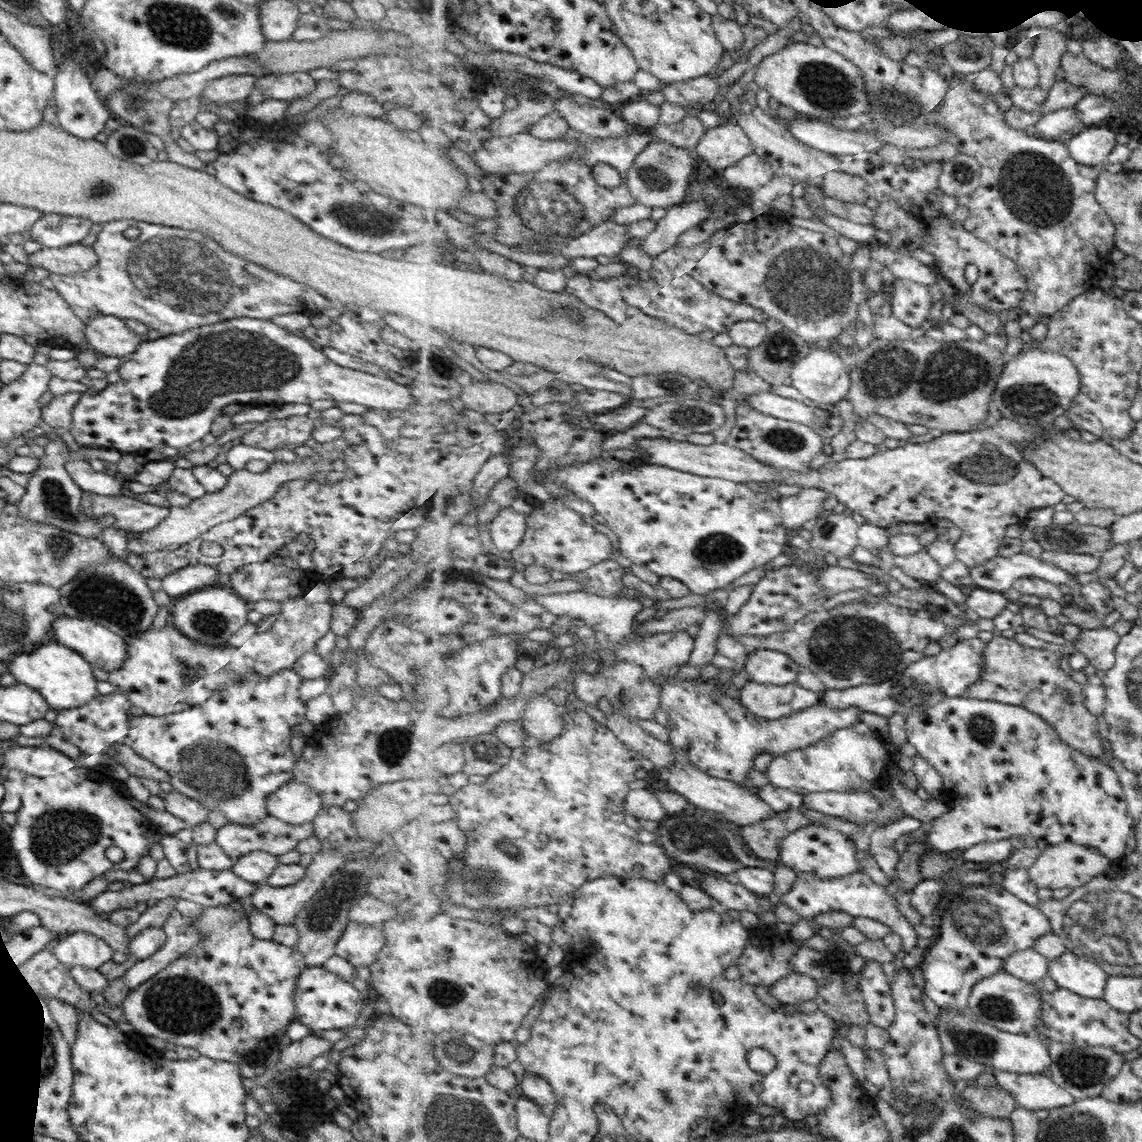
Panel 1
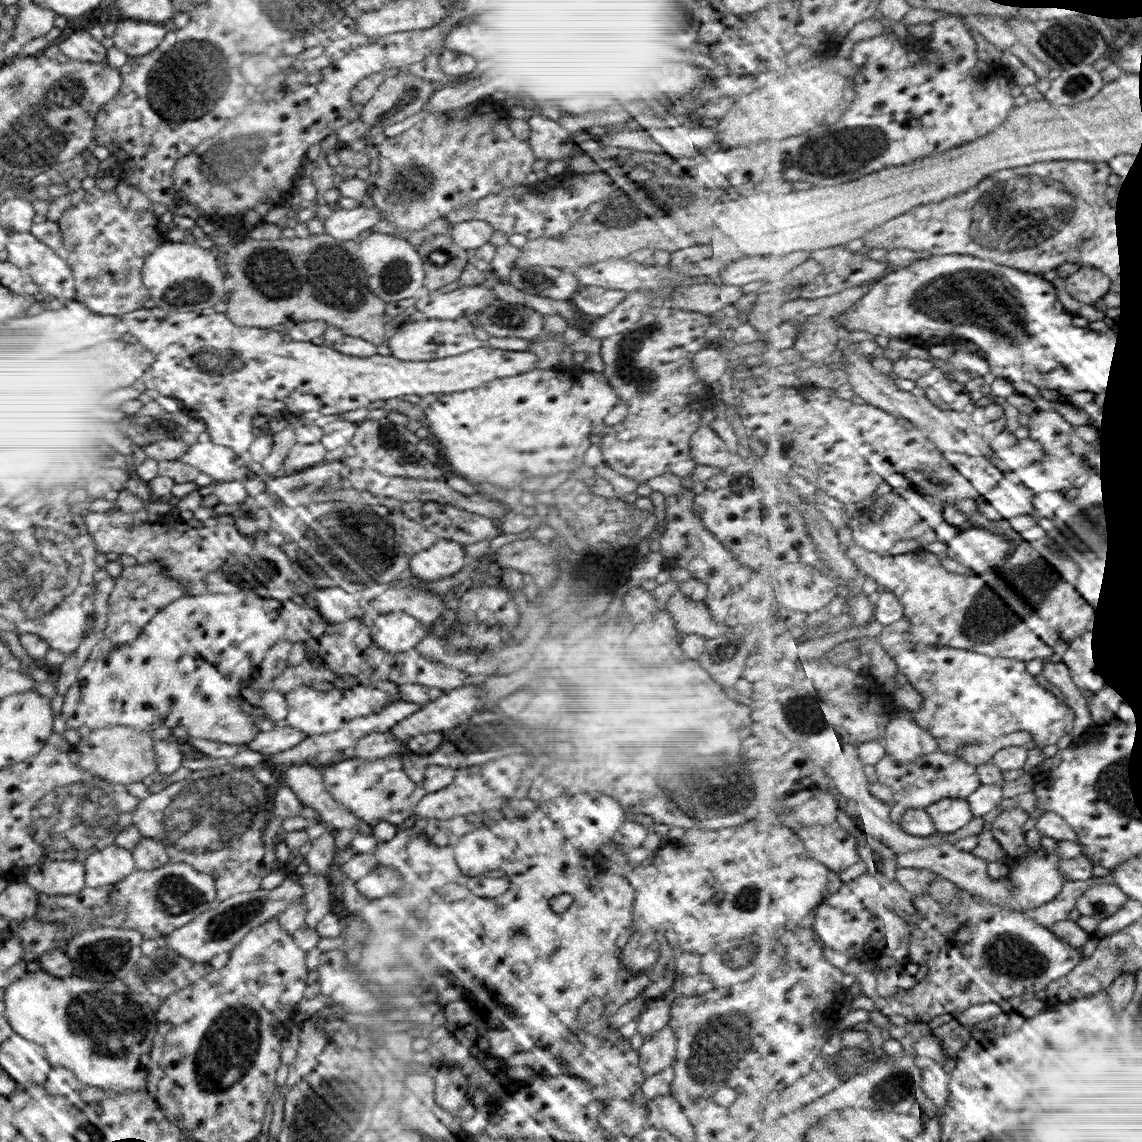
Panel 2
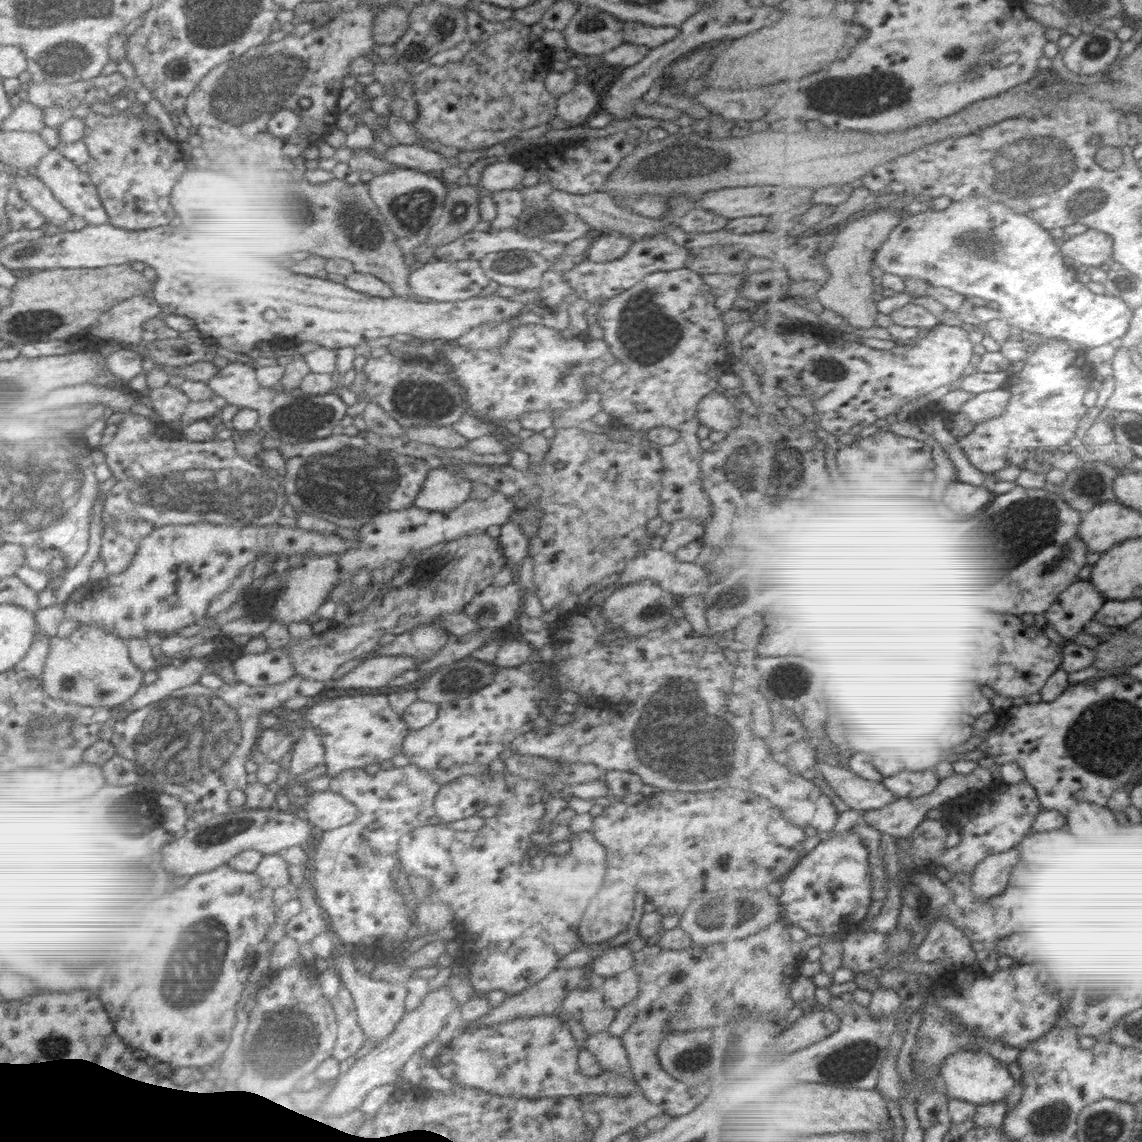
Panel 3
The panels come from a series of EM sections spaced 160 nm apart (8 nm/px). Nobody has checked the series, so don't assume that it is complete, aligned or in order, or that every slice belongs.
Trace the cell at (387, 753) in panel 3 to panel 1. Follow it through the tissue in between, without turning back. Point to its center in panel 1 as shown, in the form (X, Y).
(858, 895)

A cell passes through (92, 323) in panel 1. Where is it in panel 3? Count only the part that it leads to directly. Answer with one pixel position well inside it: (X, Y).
(1094, 248)

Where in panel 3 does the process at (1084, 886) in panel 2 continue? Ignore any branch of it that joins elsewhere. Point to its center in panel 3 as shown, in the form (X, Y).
(993, 876)

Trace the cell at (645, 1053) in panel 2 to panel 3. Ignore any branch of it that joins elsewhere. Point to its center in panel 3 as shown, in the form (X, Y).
(615, 991)

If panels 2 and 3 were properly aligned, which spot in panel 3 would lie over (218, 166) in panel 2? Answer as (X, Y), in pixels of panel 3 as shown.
(241, 92)

